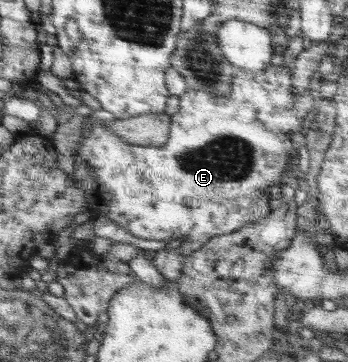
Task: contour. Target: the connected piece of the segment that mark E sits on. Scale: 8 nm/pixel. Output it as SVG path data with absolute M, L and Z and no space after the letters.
M268 66L265 70L257 71L256 73L244 72L238 69L233 76L233 91L230 95L214 95L209 91L198 91L188 89L186 93L179 96L180 109L174 113L172 117L172 126L169 129L169 141L161 146L153 144L131 144L122 140L121 136L114 130L110 129L100 120L94 121L89 125L89 117L84 117L83 129L78 131L76 141L78 141L78 154L72 157L75 159L76 167L74 168L73 182L78 188L85 192L86 203L89 204L89 214L92 219L98 217L108 217L110 221L114 221L116 225L124 227L128 233L132 233L134 237L142 239L155 239L171 241L172 239L182 238L183 242L177 248L177 251L184 253L185 257L205 245L209 239L222 234L229 234L233 231L240 230L244 226L248 226L252 222L262 221L274 207L270 207L270 187L272 185L281 185L284 173L289 169L290 163L294 159L299 159L298 148L300 145L294 143L294 133L304 132L304 125L307 124L309 118L315 111L316 102L312 97L310 88L300 92L298 100L294 98L294 85L292 66Z

